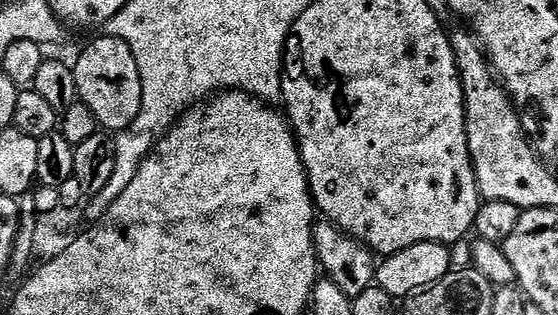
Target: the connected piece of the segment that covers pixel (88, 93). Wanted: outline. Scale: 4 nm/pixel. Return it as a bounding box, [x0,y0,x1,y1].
[73,36,141,132]

